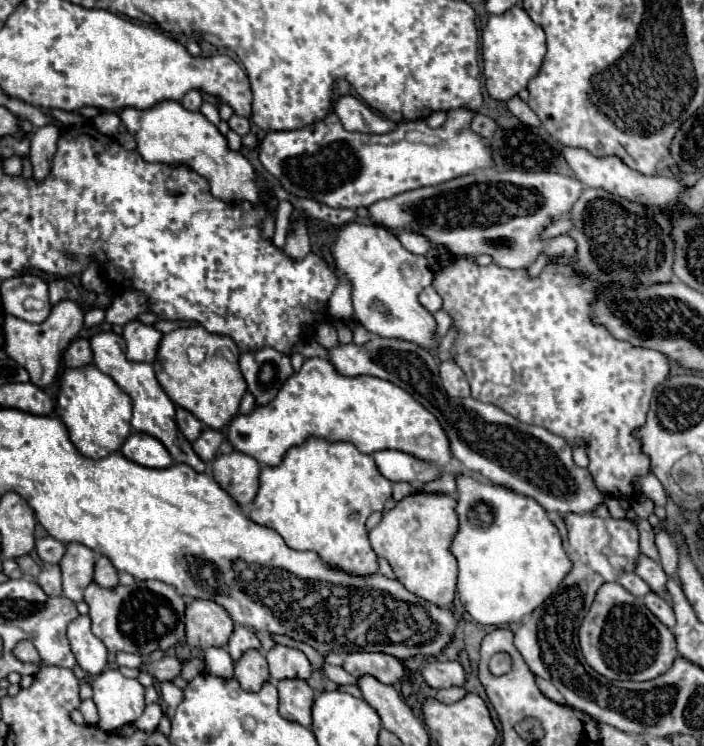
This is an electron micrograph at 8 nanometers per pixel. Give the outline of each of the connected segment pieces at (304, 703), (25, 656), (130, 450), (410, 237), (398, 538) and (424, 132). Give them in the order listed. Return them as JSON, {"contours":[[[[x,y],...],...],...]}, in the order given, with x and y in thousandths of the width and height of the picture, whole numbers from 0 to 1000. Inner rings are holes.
{"contours":[[[[401,910],[395,913],[398,929],[398,956],[401,961],[420,966],[432,975],[443,972],[443,942],[446,926],[429,910]]],[[[28,859],[20,870],[23,870],[20,875],[23,875],[26,883],[31,883],[31,886],[37,886],[37,889],[57,889],[54,873],[51,873],[51,867],[45,865],[45,859]]],[[[188,580],[173,597],[173,610],[213,629],[236,629],[244,623],[244,613],[236,599],[207,580]]],[[[568,310],[568,312],[563,312],[563,318],[568,320],[571,331],[588,342],[605,342],[605,336],[611,334],[611,323],[599,315],[585,312],[585,310]]],[[[585,661],[577,664],[571,672],[563,674],[560,682],[548,685],[540,704],[526,712],[526,731],[534,739],[534,744],[545,747],[554,760],[560,763],[560,771],[577,790],[591,795],[594,800],[616,808],[636,814],[645,806],[648,798],[648,747],[639,739],[642,723],[651,712],[651,690],[648,690],[648,666],[645,664],[631,664],[631,661]]],[[[642,146],[636,149],[636,160],[628,170],[608,170],[605,162],[580,162],[568,165],[565,173],[548,181],[520,181],[520,178],[500,178],[491,176],[477,157],[469,151],[463,160],[438,168],[435,173],[420,176],[386,176],[369,189],[369,216],[372,221],[398,243],[398,248],[418,264],[429,267],[449,267],[474,280],[509,280],[526,277],[528,272],[560,264],[565,259],[605,251],[605,248],[625,248],[653,235],[665,235],[676,227],[702,224],[699,200],[693,192],[670,176],[668,165],[673,160],[673,149],[668,146]]]]}

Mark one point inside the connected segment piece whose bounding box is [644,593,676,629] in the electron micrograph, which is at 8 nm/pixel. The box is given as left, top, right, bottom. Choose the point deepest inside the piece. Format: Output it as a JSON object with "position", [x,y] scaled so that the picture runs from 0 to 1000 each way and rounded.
{"position":[938,814]}

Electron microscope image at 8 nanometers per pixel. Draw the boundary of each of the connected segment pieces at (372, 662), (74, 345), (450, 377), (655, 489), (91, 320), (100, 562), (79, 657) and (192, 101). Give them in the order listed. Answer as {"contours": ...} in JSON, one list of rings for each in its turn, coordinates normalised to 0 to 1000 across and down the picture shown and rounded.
{"contours":[[[[500,875],[486,894],[503,908],[528,905],[548,918],[563,918],[574,908],[571,889],[560,886],[560,881],[548,881],[548,875]]],[[[105,454],[91,473],[91,489],[97,495],[111,495],[131,487],[131,468],[125,454]]],[[[645,481],[625,487],[625,508],[639,532],[668,532],[668,516]]],[[[929,634],[915,637],[915,639],[906,645],[906,653],[912,653],[912,661],[915,661],[918,666],[923,666],[929,674],[946,677],[946,658],[943,658],[940,647],[935,645],[935,639],[932,639]]],[[[131,412],[121,418],[119,422],[119,436],[122,438],[131,438],[141,436],[148,430],[151,414],[143,414],[138,412]]],[[[142,744],[142,747],[136,749],[134,779],[136,779],[139,784],[145,784],[145,787],[153,787],[153,790],[159,790],[159,787],[168,784],[168,765],[165,765],[165,760],[159,757],[159,752],[156,752],[153,747],[148,747],[148,744]]],[[[114,824],[97,838],[97,859],[99,859],[99,870],[102,870],[111,891],[122,902],[139,905],[148,899],[153,870],[128,846],[128,827],[125,824]]],[[[270,122],[270,125],[264,125],[264,130],[256,138],[267,149],[281,149],[287,141],[287,127],[284,127],[284,122]]]]}

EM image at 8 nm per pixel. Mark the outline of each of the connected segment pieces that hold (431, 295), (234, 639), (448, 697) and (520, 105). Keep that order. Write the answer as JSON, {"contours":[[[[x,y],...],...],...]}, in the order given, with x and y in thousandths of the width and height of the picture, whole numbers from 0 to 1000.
{"contours":[[[[605,385],[599,393],[597,393],[597,406],[611,417],[611,420],[619,420],[628,414],[628,398],[619,393],[616,385]]],[[[335,838],[332,849],[330,849],[327,857],[324,857],[321,870],[324,870],[327,881],[335,886],[338,881],[344,881],[344,875],[347,875],[349,870],[369,870],[369,859],[366,859],[366,854],[361,851],[358,843],[344,840],[344,838]]],[[[639,921],[639,924],[625,924],[622,929],[619,929],[619,937],[622,940],[628,940],[628,942],[648,942],[648,940],[653,940],[656,934],[662,932],[662,924],[659,921]]],[[[730,130],[730,135],[722,135],[722,146],[744,165],[753,170],[764,170],[767,160],[761,157],[761,151],[750,143],[750,138],[744,138],[739,130]]]]}

